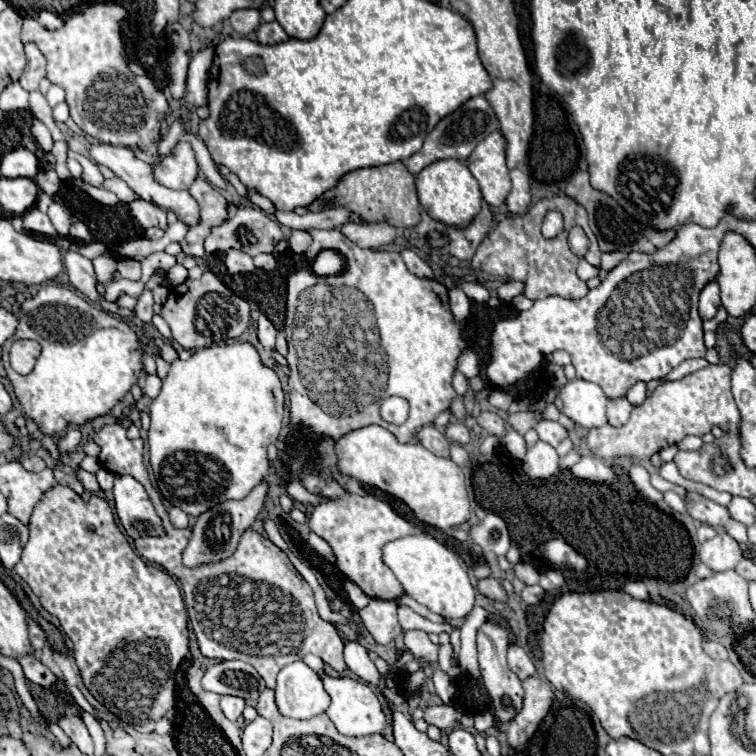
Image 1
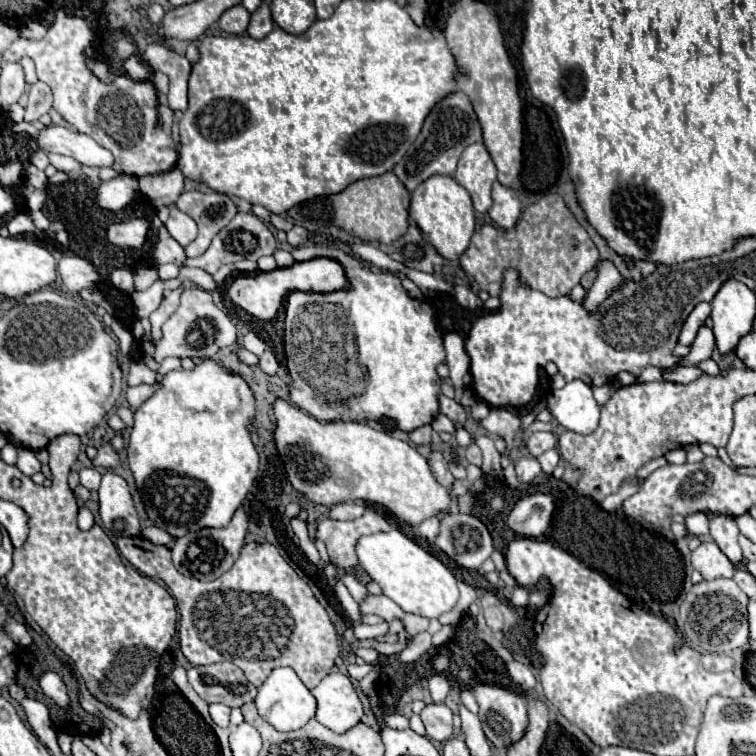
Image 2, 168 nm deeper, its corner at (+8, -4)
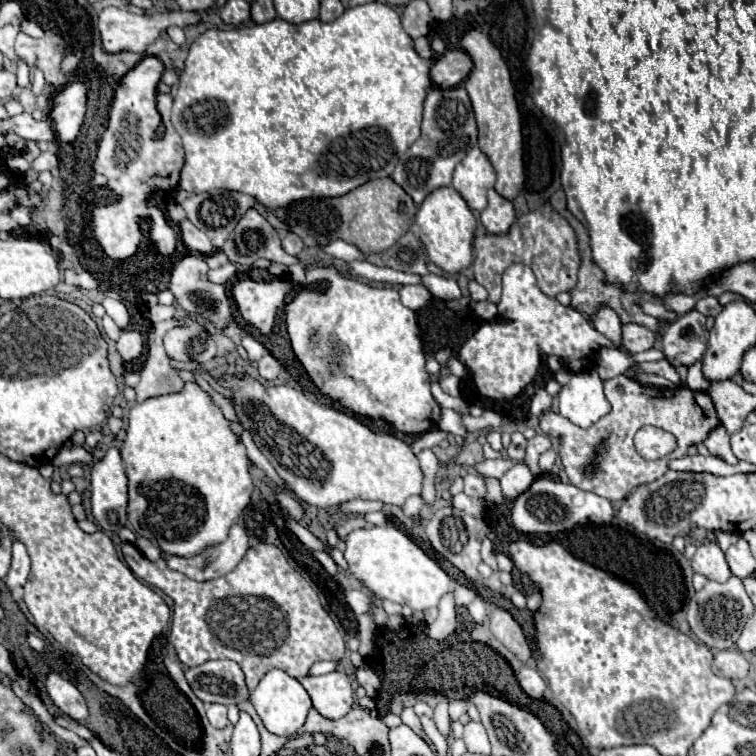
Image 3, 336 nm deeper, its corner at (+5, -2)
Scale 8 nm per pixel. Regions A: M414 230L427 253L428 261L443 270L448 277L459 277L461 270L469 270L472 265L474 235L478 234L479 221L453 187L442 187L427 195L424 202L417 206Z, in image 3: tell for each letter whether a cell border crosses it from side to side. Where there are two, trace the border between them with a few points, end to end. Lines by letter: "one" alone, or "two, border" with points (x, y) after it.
A: one

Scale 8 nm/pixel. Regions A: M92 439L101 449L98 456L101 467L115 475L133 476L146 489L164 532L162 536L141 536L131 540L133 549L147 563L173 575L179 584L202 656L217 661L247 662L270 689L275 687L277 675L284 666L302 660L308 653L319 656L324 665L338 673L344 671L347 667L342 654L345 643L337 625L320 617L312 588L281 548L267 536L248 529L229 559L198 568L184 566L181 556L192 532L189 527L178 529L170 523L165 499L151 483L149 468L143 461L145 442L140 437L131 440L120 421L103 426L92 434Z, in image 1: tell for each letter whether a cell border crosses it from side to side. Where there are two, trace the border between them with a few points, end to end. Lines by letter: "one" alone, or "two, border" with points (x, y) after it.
A: one

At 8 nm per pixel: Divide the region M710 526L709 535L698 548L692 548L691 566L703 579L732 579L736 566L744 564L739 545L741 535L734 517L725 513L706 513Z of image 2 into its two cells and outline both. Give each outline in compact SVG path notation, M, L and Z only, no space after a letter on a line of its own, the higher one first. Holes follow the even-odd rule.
M707 512L706 515L710 526L708 538L716 541L720 550L728 556L732 564L742 566L744 559L739 545L741 533L737 528L734 517L728 516L725 513Z
M704 538L701 541L705 541L698 546L698 548L692 548L692 559L691 559L691 566L693 567L693 570L697 571L701 576L703 576L703 579L705 580L714 580L716 578L728 578L732 579L733 574L735 572L736 566L730 562L730 559L728 559L728 556L720 550L718 547L718 544L716 544L716 541L714 541L711 538Z

